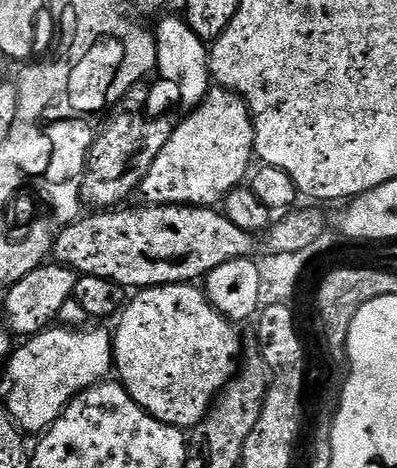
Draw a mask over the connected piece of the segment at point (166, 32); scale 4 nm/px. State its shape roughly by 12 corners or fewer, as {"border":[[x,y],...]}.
{"border":[[184,17],[155,26],[147,110],[191,111],[211,89],[209,50]]}

